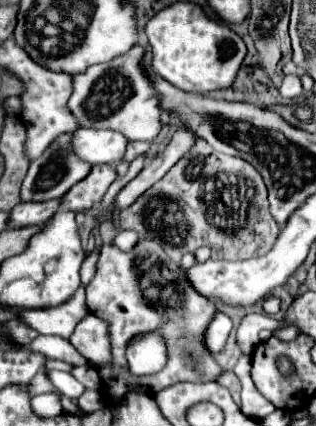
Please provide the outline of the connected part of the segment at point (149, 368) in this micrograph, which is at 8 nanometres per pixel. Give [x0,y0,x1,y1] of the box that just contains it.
[126,334,166,376]

